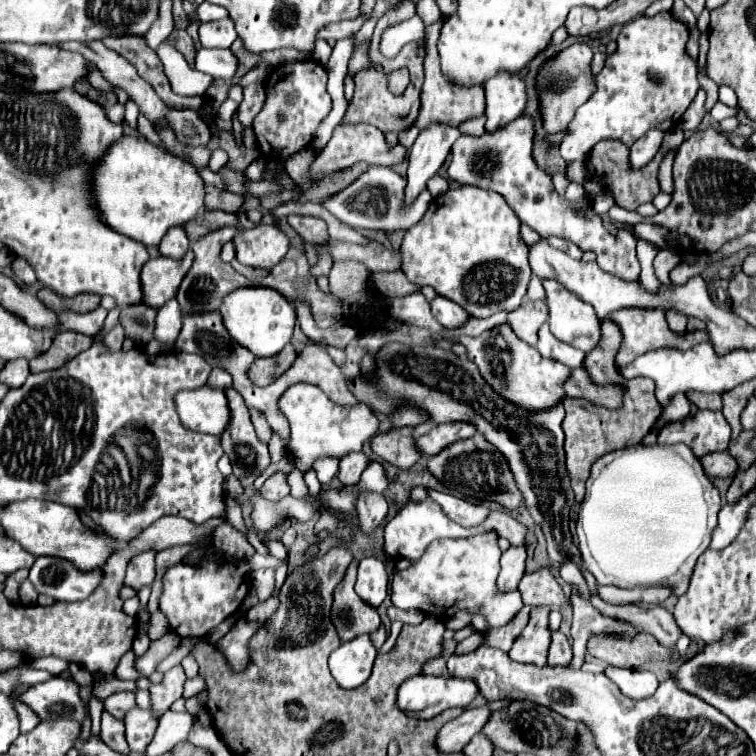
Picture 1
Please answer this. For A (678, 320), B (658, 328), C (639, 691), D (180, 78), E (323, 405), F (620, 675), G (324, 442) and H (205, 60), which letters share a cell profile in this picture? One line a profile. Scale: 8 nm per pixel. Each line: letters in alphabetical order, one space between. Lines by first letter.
A
B
C F
D
E G
H

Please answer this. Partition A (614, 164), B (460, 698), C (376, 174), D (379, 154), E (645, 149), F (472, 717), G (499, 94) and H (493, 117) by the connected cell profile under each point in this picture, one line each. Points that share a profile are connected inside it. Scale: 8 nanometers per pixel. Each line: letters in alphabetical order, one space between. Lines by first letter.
A
B
C
D
E
F
G H

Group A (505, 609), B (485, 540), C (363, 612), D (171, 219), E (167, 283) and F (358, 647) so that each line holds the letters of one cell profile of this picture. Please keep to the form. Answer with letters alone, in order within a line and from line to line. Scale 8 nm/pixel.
A B
C
D
E
F

